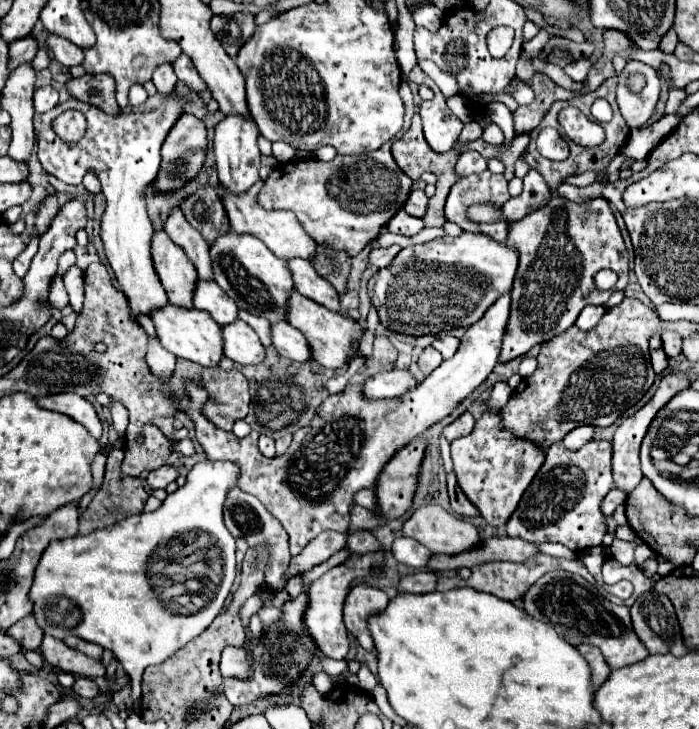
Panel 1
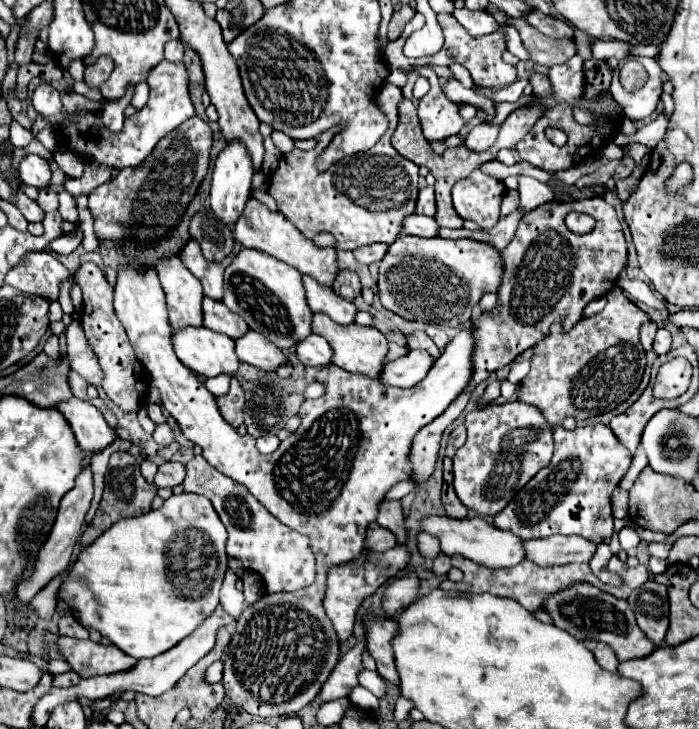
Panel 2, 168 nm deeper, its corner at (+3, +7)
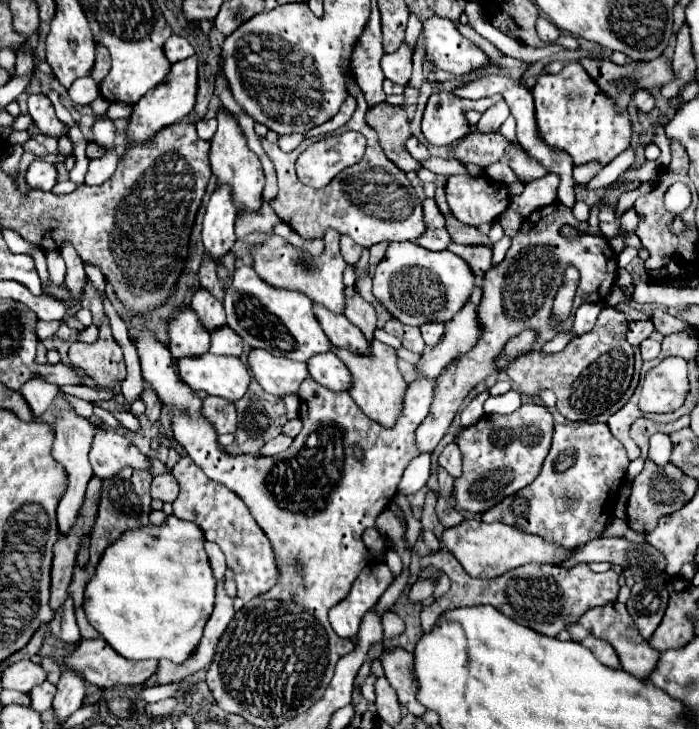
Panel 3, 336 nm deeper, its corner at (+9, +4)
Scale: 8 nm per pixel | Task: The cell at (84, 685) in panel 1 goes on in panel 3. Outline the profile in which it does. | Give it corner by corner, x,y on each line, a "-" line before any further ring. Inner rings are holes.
45,681
43,685
37,685
31,689
29,697
31,697
31,705
37,713
43,713
47,709
51,709
51,701
55,695
55,685
51,685
49,681

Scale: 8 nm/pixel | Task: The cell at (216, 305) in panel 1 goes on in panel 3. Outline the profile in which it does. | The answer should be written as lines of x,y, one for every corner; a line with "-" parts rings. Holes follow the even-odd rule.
225,325
223,329
217,329
215,333
211,333
211,353
241,357
243,355
243,341
233,329
229,329

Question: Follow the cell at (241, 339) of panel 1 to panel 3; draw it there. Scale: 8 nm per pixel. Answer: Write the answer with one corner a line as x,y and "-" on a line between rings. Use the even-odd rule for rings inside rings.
253,349
249,353
249,367
259,385
275,397
299,393
299,385
309,377
307,363
275,357
263,349

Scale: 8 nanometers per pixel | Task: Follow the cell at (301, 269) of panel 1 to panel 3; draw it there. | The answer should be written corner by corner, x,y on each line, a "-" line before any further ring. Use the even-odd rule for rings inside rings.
315,305
315,315
325,331
325,335
329,337
329,341
339,347
339,349
347,349
355,355
369,355
371,347
369,341
363,337
363,333
359,333
359,329
355,329
355,325
351,325
345,315
335,315
329,309
323,309
323,305

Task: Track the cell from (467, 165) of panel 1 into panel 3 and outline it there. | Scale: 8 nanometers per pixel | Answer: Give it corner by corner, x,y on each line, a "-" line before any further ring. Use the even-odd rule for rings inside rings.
499,101
499,103
495,103
493,107
489,107
489,109
483,113
481,121
477,123
477,129
483,131
483,133
497,131
497,129
505,123
507,117
509,117
509,107
507,107
505,101

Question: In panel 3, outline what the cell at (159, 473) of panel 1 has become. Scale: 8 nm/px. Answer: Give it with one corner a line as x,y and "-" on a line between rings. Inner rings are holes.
163,473
163,475
155,475
153,483
151,483
151,497
159,499
163,503
173,503
179,495
179,483
175,481
175,477
171,473

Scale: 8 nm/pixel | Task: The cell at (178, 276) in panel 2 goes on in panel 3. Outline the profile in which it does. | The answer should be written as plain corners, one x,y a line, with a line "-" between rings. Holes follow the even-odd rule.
191,307
181,309
177,319
169,321
169,335
169,349
175,359
201,357
211,347
211,337
203,329
203,325
199,325
199,319
195,317
195,311

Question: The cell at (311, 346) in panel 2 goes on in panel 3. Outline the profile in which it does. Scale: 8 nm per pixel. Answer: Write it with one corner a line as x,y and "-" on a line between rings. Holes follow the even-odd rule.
331,351
323,353
319,357
311,357
311,361
307,361
307,365
309,365
311,377
319,385
327,387
333,393
343,393
343,391
349,391
353,387
353,377
351,377
349,369

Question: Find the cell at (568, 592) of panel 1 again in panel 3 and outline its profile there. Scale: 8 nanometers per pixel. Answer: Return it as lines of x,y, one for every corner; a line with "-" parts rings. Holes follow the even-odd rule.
619,601
607,603
607,605
603,605
603,607
589,609
589,611
581,617
581,621
569,629
569,633
573,635
575,641
583,641
583,639
589,637
589,635
609,641
609,643
615,647
615,651
617,651
617,655
619,655
619,659
621,659
621,667
623,667
625,671
629,671
631,675
639,677
639,679
647,679
647,677
651,675
651,671
655,669
659,657
661,657
661,653
655,651
655,649
651,649
651,645
639,635
637,625
631,621
631,615
627,613
625,605
619,603

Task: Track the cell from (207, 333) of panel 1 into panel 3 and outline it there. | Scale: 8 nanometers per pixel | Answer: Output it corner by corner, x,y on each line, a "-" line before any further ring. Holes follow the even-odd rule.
205,353
203,357
179,361
179,375
183,377
183,381
191,389
197,389
197,391
201,389
207,395
221,397
227,403
239,401
247,393
249,383
251,383
251,373
249,373
249,369
243,365
243,361
239,357
215,357
213,353

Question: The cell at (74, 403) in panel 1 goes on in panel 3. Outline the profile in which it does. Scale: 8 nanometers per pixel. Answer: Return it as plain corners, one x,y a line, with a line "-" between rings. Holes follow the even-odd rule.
99,429
95,435
95,445
91,447
91,465
93,473
101,479
111,479
125,467
141,471
151,469
149,457
143,455
127,437
105,429

